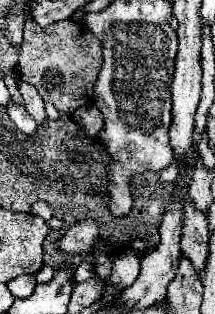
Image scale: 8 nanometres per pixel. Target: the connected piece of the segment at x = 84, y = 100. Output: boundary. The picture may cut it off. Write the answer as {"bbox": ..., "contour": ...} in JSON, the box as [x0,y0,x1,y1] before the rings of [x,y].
{"bbox":[19,21,103,115],"contour":[[[35,21],[25,23],[23,31],[23,45],[21,45],[21,55],[19,55],[19,67],[21,67],[21,79],[35,85],[43,101],[55,101],[55,107],[59,113],[71,115],[77,107],[91,107],[93,105],[93,87],[95,79],[101,71],[103,65],[103,51],[101,51],[101,41],[87,29],[83,23],[77,21],[63,21],[55,23],[51,27],[39,27]]]}

